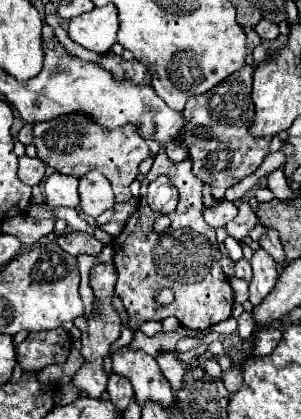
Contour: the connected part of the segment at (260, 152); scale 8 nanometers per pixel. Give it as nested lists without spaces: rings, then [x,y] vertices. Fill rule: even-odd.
[[[245,64],[241,70],[233,72],[219,86],[211,88],[201,96],[195,96],[187,102],[185,116],[185,140],[191,152],[193,172],[199,180],[211,184],[211,194],[219,202],[227,188],[241,182],[245,176],[253,174],[265,156],[271,152],[271,138],[251,136],[249,128],[255,118],[255,106],[251,94],[245,92],[245,86],[251,86],[253,68]],[[247,150],[247,152],[245,152]]]

